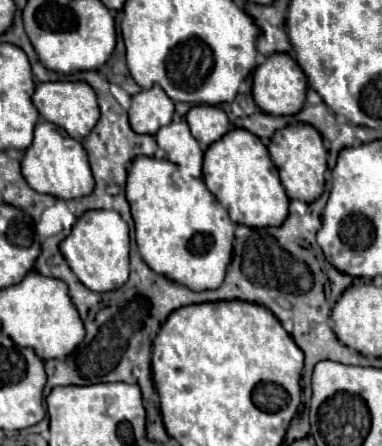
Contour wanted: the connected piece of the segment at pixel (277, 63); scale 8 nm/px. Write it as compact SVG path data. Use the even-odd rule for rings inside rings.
M288 53L270 55L256 71L254 71L254 101L256 105L270 115L296 115L306 103L306 75L298 67L298 63Z

